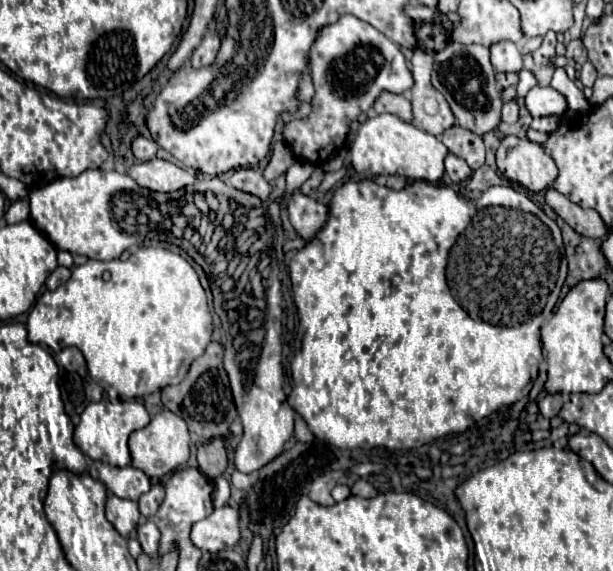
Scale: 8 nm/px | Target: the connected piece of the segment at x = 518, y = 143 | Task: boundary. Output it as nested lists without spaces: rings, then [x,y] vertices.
[[[514,135],[500,141],[496,165],[508,181],[516,181],[536,193],[550,187],[558,175],[554,159],[544,153],[540,143]]]

